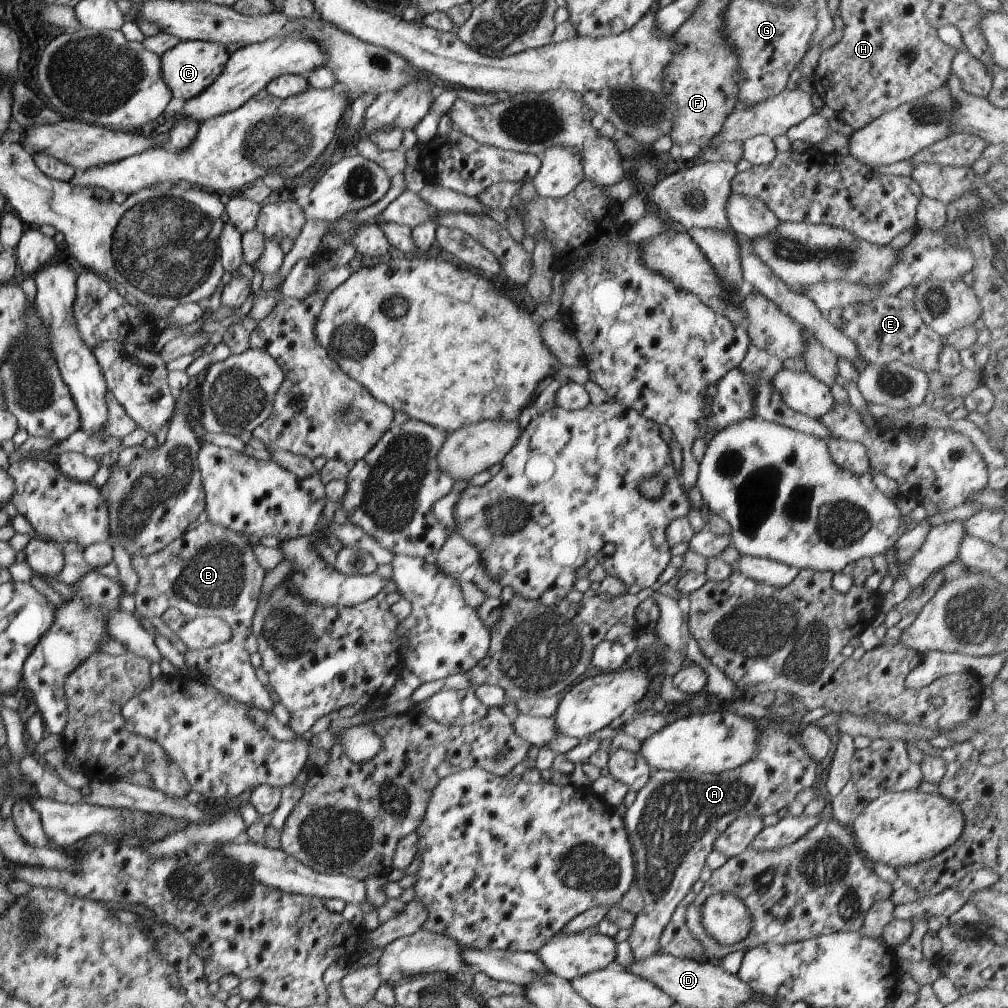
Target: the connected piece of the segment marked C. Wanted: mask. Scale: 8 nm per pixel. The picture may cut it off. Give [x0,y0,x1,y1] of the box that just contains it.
[159,41,229,98]

